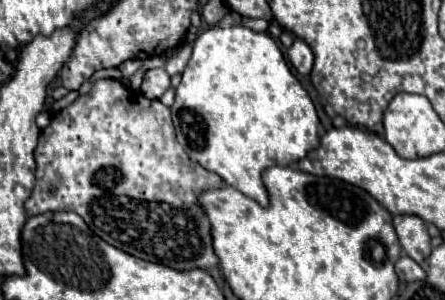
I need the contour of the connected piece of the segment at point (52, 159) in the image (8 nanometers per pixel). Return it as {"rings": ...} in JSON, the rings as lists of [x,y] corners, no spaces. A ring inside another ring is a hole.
{"rings":[[[99,79],[93,83],[87,95],[79,95],[43,129],[35,149],[35,161],[37,183],[31,199],[25,203],[27,215],[75,211],[93,229],[93,233],[109,245],[143,261],[161,263],[177,271],[213,269],[219,265],[213,251],[211,223],[199,203],[199,195],[209,189],[219,189],[225,183],[219,175],[203,169],[199,163],[193,163],[187,157],[175,139],[171,111],[161,101],[147,99],[141,91],[133,91],[115,79]],[[51,187],[57,189],[55,195],[49,191]]]}

